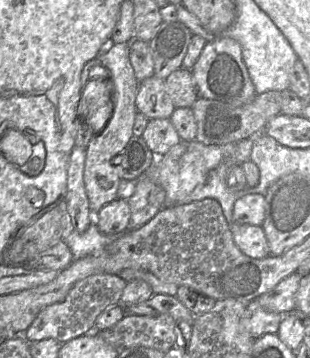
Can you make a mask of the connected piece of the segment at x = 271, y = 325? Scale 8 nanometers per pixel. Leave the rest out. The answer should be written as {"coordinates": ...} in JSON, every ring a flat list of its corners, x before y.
{"coordinates":[[253,299,246,304,242,326,256,340,264,334,277,334,283,315,265,310]]}

